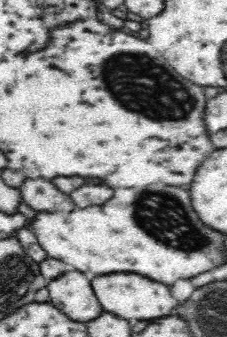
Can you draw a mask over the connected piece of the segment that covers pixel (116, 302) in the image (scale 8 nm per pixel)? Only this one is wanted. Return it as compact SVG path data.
M112 273L110 276L91 276L91 284L103 310L126 321L162 319L162 317L170 316L172 311L179 306L176 297L170 293L166 285L158 285L146 277Z

